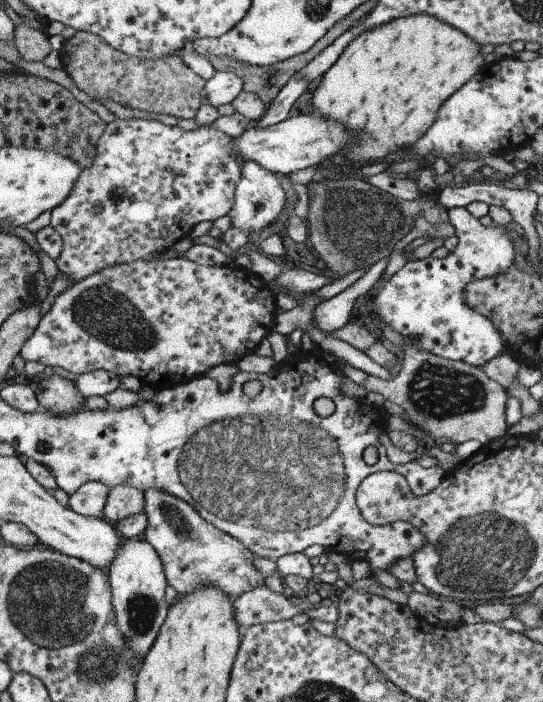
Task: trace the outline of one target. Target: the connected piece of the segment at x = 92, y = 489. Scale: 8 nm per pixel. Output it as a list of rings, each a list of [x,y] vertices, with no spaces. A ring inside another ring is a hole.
[[[100,481],[84,483],[69,495],[68,506],[82,516],[104,519],[104,506],[110,489]]]

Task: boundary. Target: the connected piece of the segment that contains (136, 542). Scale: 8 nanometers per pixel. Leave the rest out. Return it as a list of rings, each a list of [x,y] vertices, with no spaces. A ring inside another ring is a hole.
[[[134,538],[122,541],[120,550],[116,550],[116,556],[106,571],[109,574],[116,626],[134,656],[144,658],[152,648],[169,609],[164,598],[168,586],[164,564],[148,540]]]

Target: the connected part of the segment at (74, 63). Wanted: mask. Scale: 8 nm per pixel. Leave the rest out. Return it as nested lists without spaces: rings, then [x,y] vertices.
[[[77,31],[72,38],[65,40],[62,48],[59,50],[59,59],[61,60],[61,68],[73,78],[76,86],[86,92],[90,98],[94,100],[114,100],[122,106],[128,108],[139,108],[146,112],[154,112],[158,114],[170,114],[176,118],[195,118],[198,108],[200,108],[202,92],[206,81],[199,75],[194,73],[190,67],[182,61],[179,56],[170,54],[170,56],[162,56],[162,58],[144,59],[134,58],[116,48],[112,48],[106,40],[94,33],[86,31]]]

